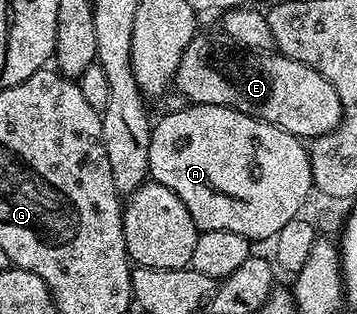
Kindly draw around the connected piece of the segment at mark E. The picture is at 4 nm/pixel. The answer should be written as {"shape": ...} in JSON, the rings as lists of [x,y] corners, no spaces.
{"shape":[[[218,32],[202,33],[195,33],[188,48],[184,48],[176,75],[176,86],[182,89],[186,100],[200,106],[223,106],[244,112],[303,140],[324,136],[341,124],[340,96],[336,96],[336,88],[314,66],[277,52],[246,50]]]}

